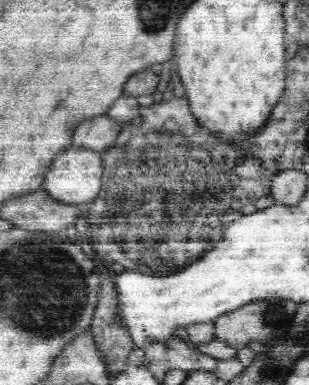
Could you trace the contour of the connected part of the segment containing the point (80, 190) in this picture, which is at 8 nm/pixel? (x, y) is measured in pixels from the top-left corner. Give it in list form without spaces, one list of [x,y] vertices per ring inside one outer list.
[[[71,146],[53,161],[50,172],[42,187],[48,196],[54,198],[58,203],[68,205],[90,204],[100,194],[103,185],[104,162],[103,152]]]

